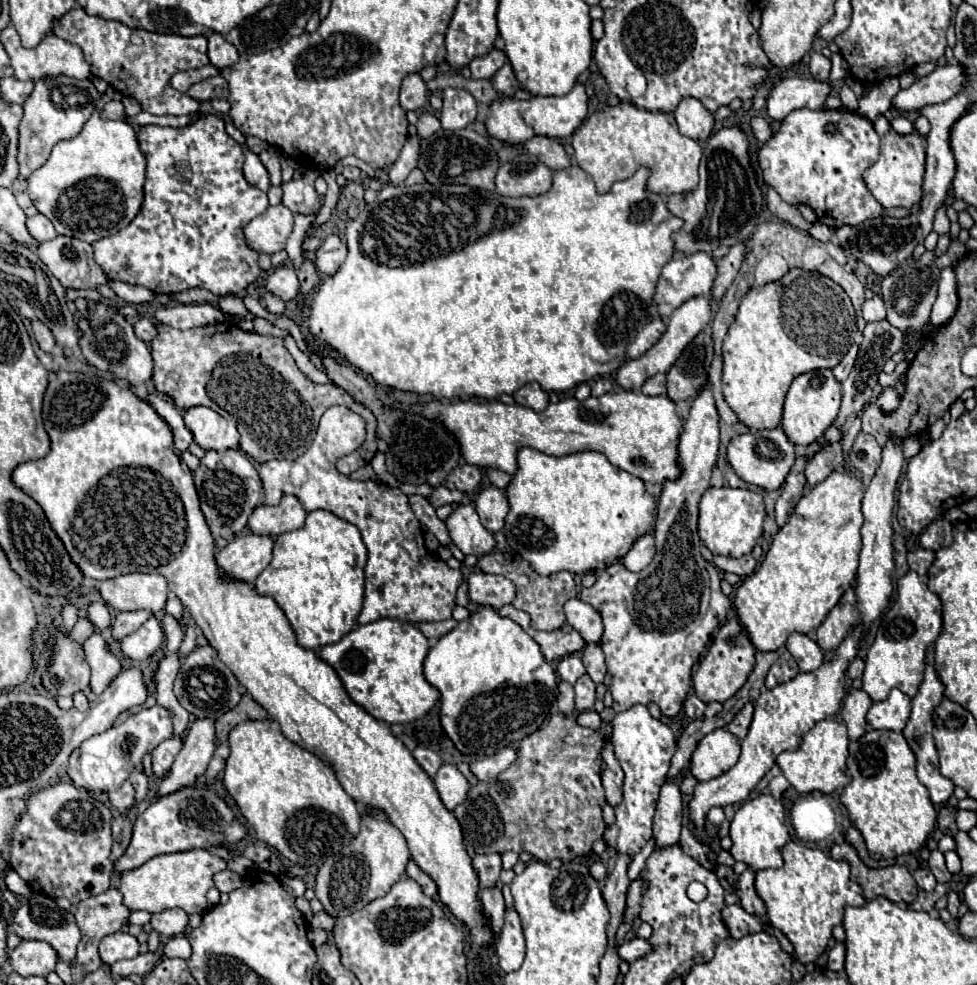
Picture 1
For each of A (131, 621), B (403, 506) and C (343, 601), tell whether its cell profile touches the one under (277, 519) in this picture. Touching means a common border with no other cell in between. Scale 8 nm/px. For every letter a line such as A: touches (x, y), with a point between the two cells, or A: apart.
A: apart
B: touches (294, 495)
C: touches (294, 529)

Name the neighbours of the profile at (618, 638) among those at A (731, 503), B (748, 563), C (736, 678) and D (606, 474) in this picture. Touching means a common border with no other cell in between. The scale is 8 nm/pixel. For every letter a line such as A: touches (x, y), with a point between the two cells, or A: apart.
A: touches (697, 517)
B: touches (716, 567)
C: touches (704, 652)
D: touches (655, 516)

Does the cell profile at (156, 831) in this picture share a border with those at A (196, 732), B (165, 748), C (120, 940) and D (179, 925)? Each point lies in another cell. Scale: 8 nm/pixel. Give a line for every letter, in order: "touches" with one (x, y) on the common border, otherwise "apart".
A: touches (174, 792)
B: apart
C: apart
D: apart

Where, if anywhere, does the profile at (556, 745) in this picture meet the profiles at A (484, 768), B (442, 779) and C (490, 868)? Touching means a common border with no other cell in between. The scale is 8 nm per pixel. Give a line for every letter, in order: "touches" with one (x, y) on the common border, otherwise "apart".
A: touches (505, 769)
B: touches (463, 801)
C: touches (489, 853)

